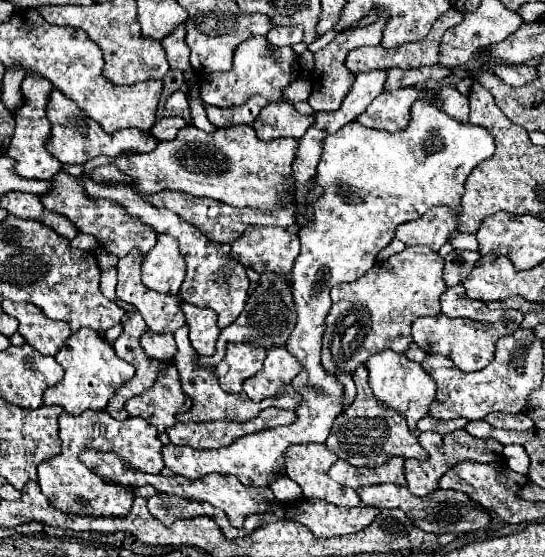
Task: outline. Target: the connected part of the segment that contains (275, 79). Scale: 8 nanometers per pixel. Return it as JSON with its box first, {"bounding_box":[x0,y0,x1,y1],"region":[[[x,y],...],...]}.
{"bounding_box":[200,36,302,106],"region":[[[254,36],[242,42],[234,52],[234,66],[228,72],[212,72],[200,82],[200,98],[210,106],[240,106],[252,94],[264,96],[268,102],[284,102],[284,90],[302,74],[300,58],[290,48],[272,48],[264,36]]]}

